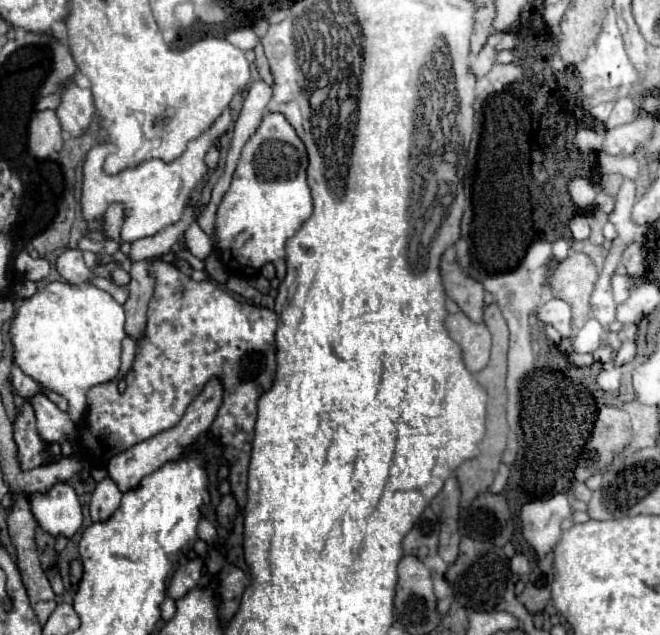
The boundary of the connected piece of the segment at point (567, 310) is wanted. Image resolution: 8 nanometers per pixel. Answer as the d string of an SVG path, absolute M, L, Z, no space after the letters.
M553 298L549 300L547 304L543 304L539 310L537 310L537 318L545 324L551 324L553 328L557 328L563 336L567 336L571 332L571 306L565 302L565 300L559 300L559 298Z

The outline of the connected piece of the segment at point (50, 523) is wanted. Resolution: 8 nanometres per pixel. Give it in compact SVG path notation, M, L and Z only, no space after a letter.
M57 482L47 492L31 494L31 510L39 526L53 536L73 536L81 526L81 504L67 482Z

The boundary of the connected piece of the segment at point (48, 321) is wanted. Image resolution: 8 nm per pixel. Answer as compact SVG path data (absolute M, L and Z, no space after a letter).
M51 282L21 304L9 334L19 368L65 396L71 420L81 424L87 412L87 392L93 386L115 380L119 372L121 344L127 336L125 312L121 304L93 284L71 286L67 282Z

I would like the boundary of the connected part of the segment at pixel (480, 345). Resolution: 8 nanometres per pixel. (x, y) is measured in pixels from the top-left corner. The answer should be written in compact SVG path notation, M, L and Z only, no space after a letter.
M463 312L451 314L447 320L447 330L451 338L461 346L463 350L463 362L471 372L481 372L491 354L491 332L489 328L481 322L475 324L471 322Z

